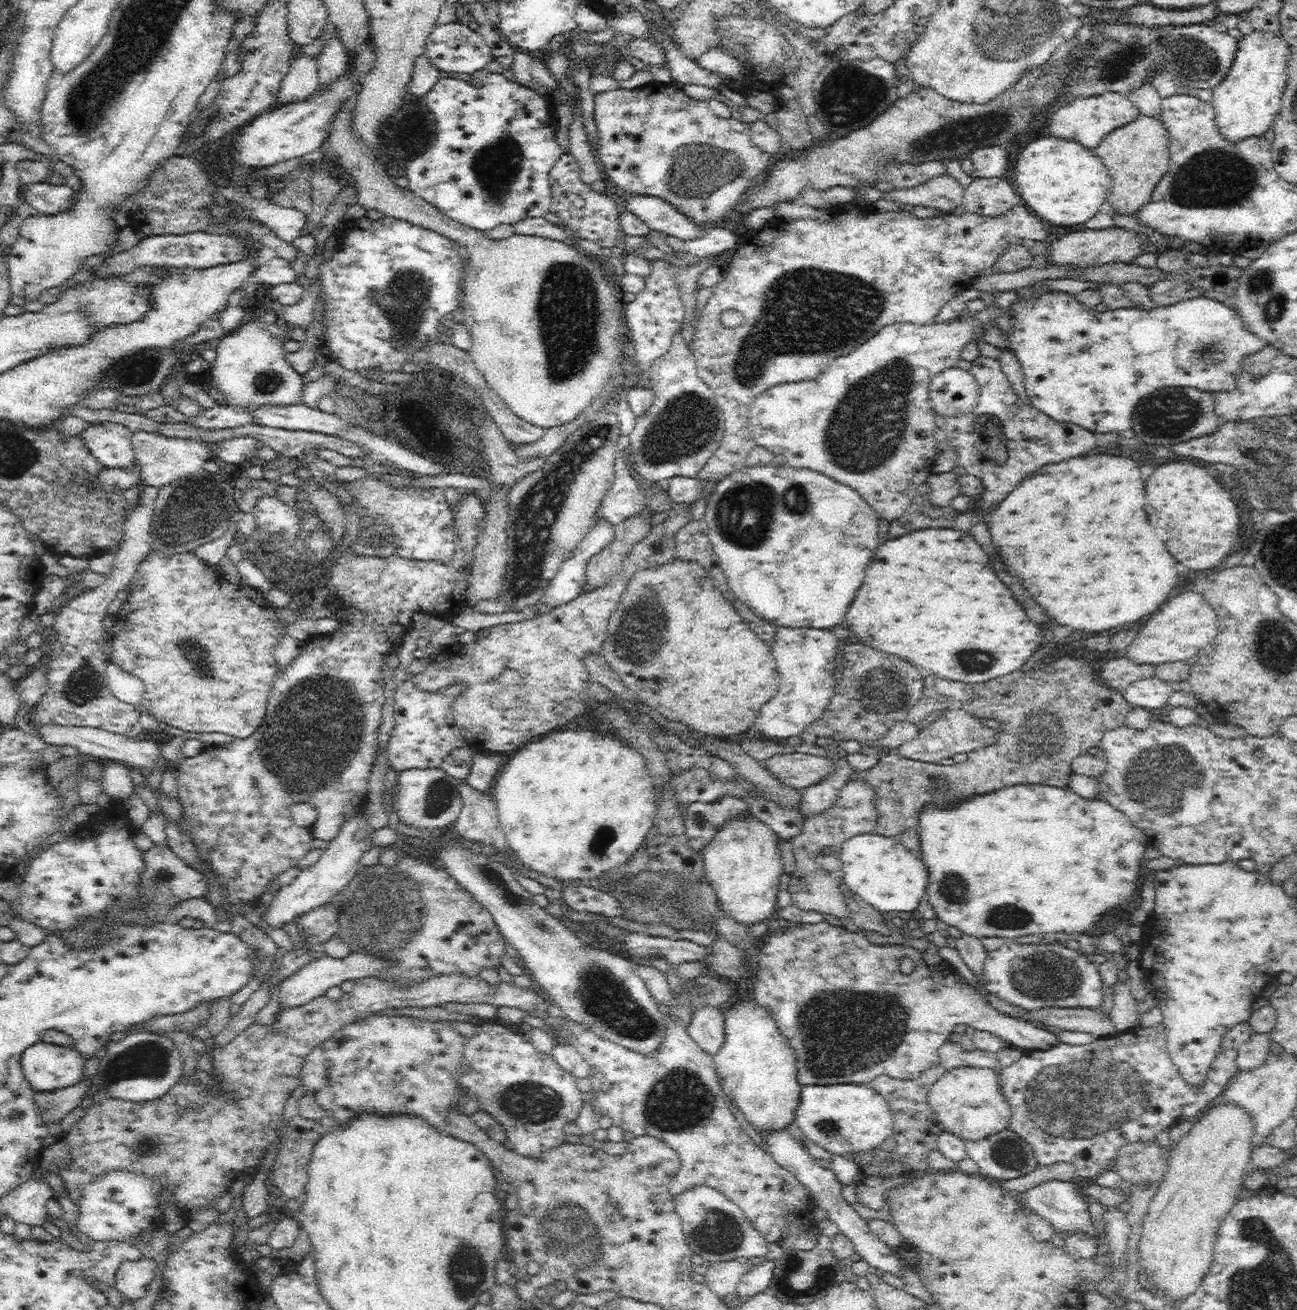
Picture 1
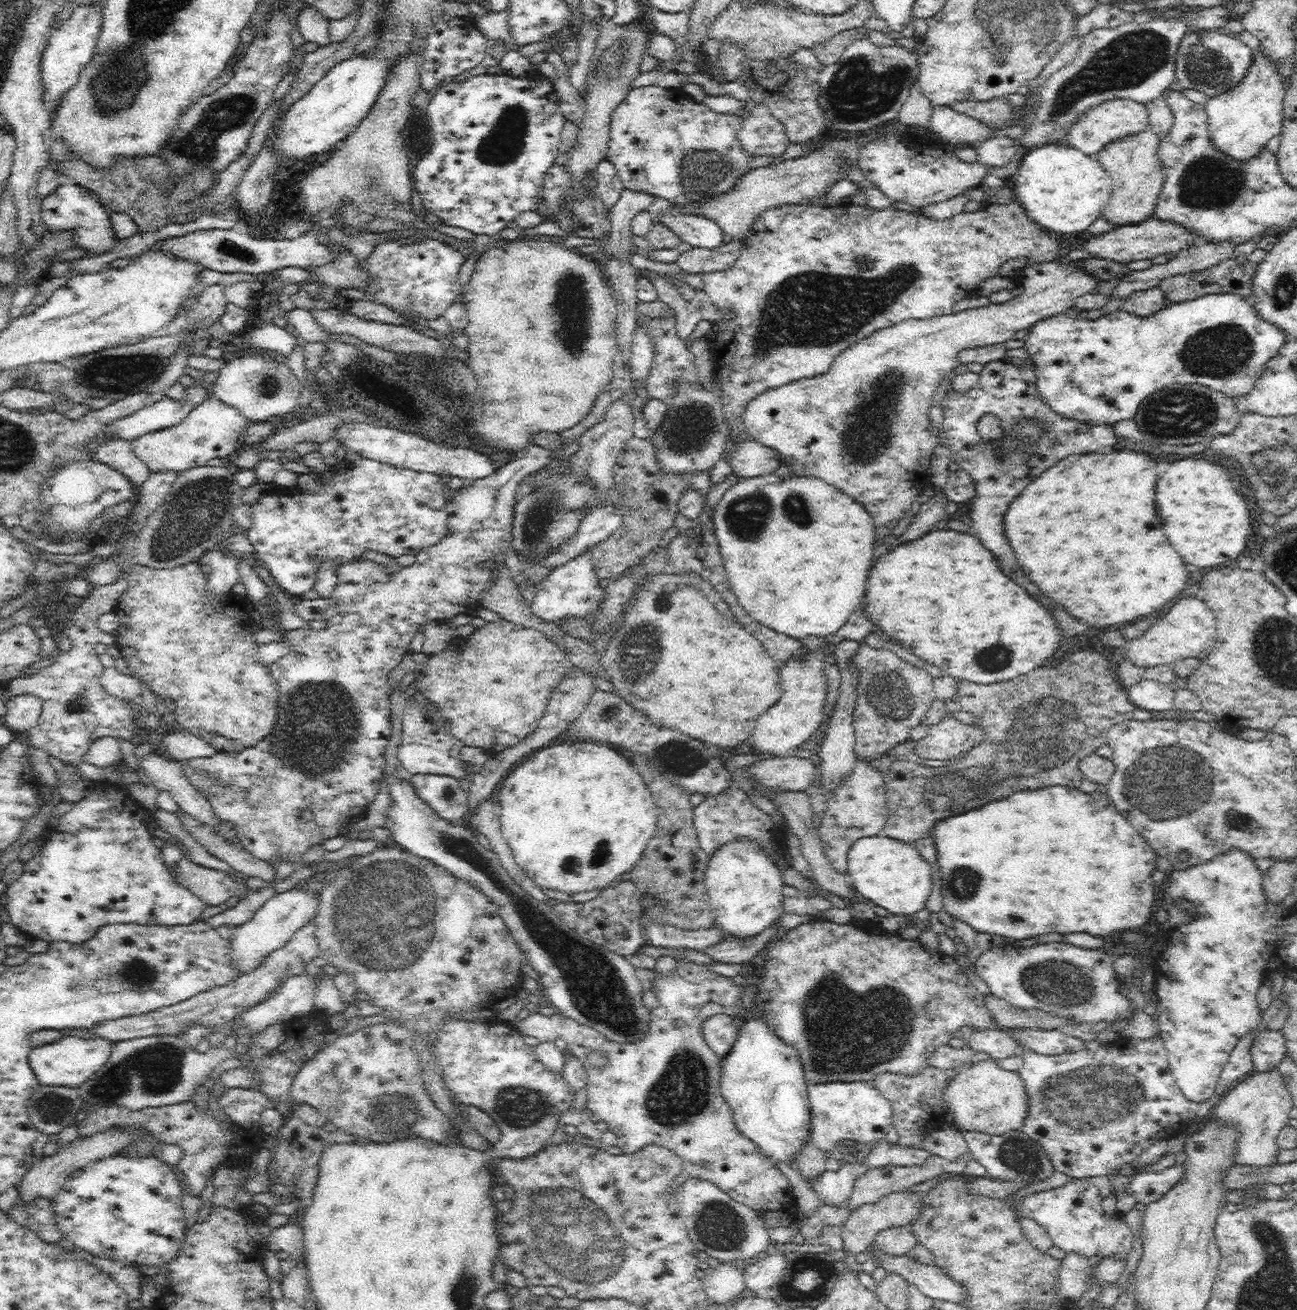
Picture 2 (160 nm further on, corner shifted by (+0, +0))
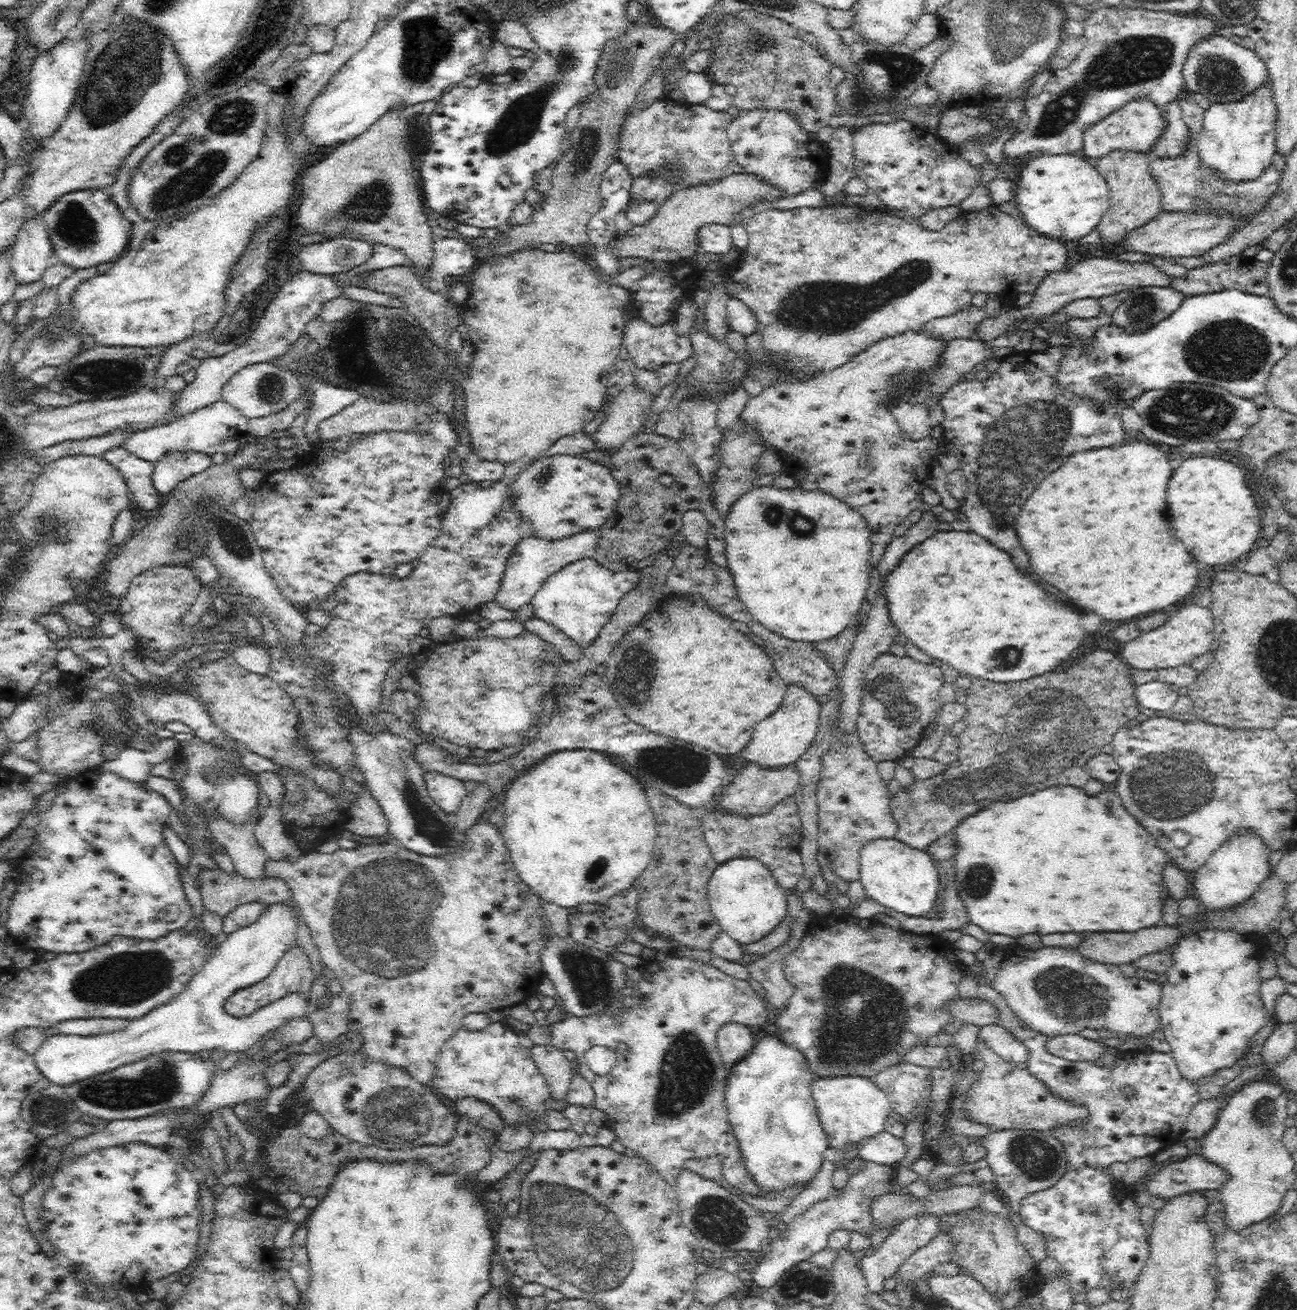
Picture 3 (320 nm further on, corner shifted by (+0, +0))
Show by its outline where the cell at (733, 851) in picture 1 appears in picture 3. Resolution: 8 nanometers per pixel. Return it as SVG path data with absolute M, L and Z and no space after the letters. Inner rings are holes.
M734 855L713 871L708 882L707 898L719 926L733 940L746 943L772 933L785 918L785 891L765 863L751 855Z

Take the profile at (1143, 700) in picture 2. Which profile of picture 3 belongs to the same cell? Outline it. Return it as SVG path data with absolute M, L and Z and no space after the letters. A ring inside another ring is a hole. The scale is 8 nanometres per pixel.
M1162 681L1147 682L1134 687L1139 706L1151 710L1170 711L1177 698L1177 688Z

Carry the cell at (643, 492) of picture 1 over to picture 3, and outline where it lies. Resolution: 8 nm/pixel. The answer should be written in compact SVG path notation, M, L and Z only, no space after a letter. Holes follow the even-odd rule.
M605 522L600 527L585 529L577 534L572 534L560 539L546 539L532 536L522 539L512 550L508 559L502 584L497 594L496 601L509 610L517 610L531 602L535 592L538 592L547 577L564 568L571 562L590 558L592 559L599 545L599 540L604 532Z

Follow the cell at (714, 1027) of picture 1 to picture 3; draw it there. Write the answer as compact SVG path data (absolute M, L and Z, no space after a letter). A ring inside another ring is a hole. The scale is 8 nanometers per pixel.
M724 1022L716 1030L716 1048L726 1068L733 1066L744 1050L752 1046L752 1033L744 1024Z

